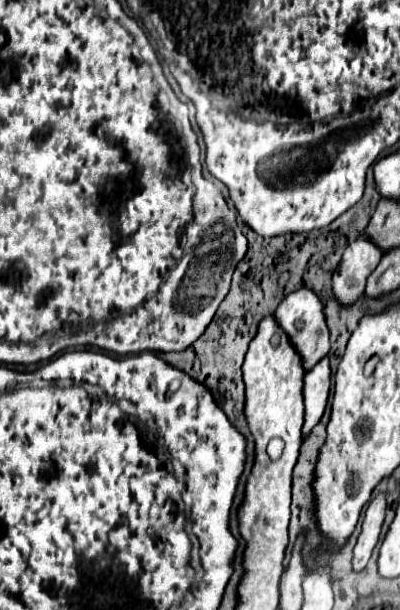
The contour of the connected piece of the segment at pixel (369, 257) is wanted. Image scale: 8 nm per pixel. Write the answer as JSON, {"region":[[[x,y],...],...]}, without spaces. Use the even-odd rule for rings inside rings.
{"region":[[[367,233],[359,235],[353,243],[347,245],[343,259],[333,275],[335,297],[343,305],[355,303],[355,299],[365,291],[367,277],[379,265],[383,251],[369,239]]]}

